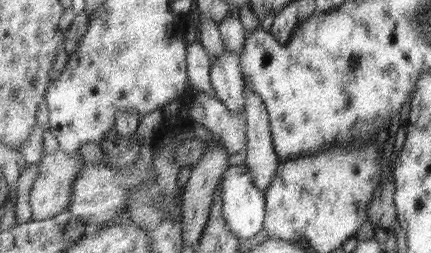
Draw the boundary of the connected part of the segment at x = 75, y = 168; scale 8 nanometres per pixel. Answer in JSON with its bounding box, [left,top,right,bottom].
[29,147,85,220]

